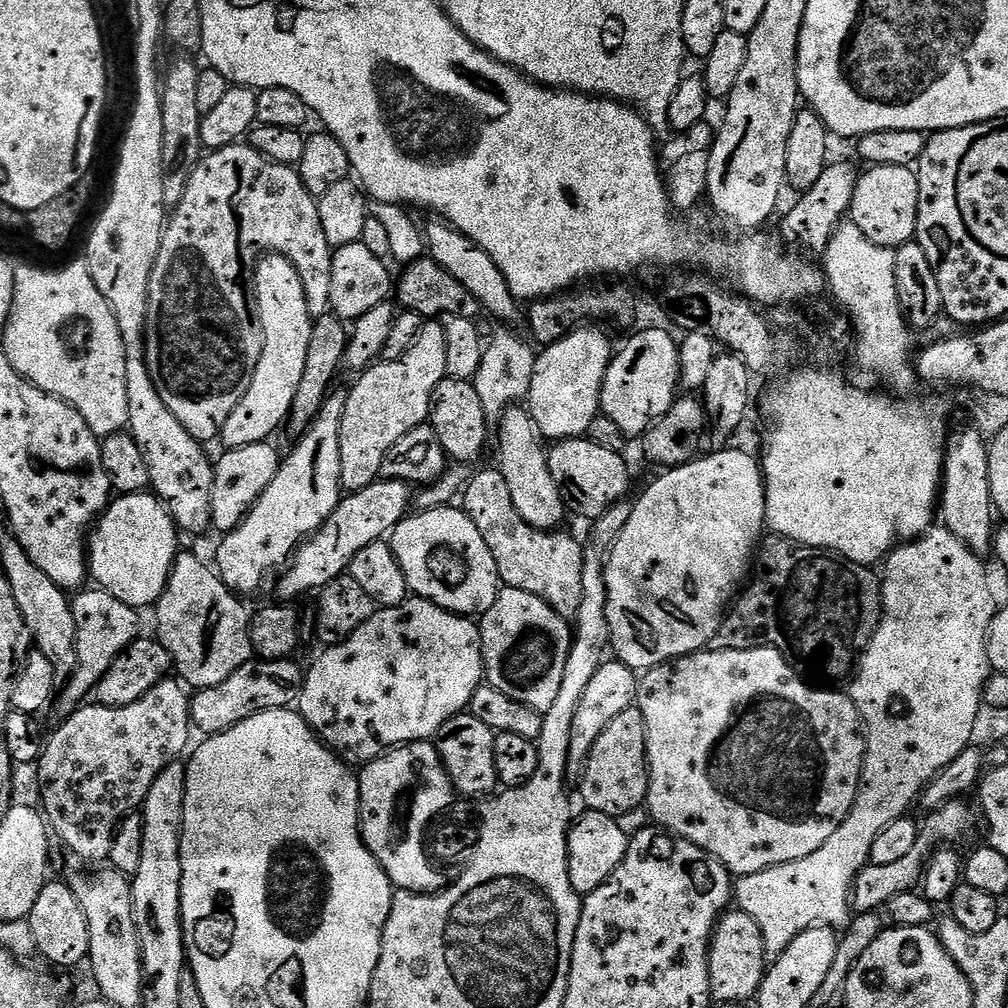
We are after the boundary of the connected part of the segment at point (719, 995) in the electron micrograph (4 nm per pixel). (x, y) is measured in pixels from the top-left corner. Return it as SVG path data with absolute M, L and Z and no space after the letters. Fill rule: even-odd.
M739 910L725 911L712 933L712 945L708 951L710 984L713 1001L720 1004L744 1004L755 1001L764 981L766 965L770 958L764 949L762 930L750 914Z

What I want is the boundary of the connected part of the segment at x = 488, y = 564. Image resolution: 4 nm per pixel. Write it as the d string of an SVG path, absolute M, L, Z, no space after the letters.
M445 506L409 514L390 534L390 543L402 574L406 574L409 593L469 618L479 618L494 606L502 587L498 565L463 507Z

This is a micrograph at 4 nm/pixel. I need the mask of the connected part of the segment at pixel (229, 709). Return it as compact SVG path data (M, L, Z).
M250 659L226 682L218 682L218 686L201 688L192 696L192 722L208 736L217 736L220 732L238 726L246 718L271 708L286 708L299 701L304 689L305 669L295 664L295 659L262 660Z

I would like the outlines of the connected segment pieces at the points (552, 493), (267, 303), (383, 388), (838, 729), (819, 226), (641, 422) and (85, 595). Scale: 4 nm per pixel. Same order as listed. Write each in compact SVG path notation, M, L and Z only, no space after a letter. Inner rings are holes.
M510 406L501 414L498 427L500 429L497 432L495 429L494 432L495 443L496 440L500 443L500 461L498 461L498 467L502 478L506 478L506 486L510 490L510 498L514 502L514 510L518 510L520 517L530 526L545 530L559 529L563 525L560 523L564 520L566 505L563 498L560 497L560 491L554 482L554 478L550 474L546 444L540 435L540 431L536 428L536 424L532 421L532 415L528 412L527 407Z
M265 254L256 264L254 291L264 335L262 358L258 358L254 378L250 378L250 386L246 394L242 394L242 402L234 406L230 418L226 418L222 426L218 440L224 443L225 449L271 441L272 435L279 428L283 429L292 415L298 382L302 382L302 370L306 370L306 350L310 346L314 317L308 313L306 290L298 270L284 256Z
M440 322L425 323L416 344L405 356L397 360L381 359L359 373L356 385L346 392L344 413L340 423L340 483L349 493L362 490L381 479L380 467L386 454L410 430L425 423L432 411L432 395L436 387L447 377L446 336Z
M721 648L719 650L691 652L688 656L679 656L678 659L669 663L658 664L655 668L647 669L638 680L638 707L644 718L648 738L648 799L646 801L646 808L652 811L653 818L657 820L653 821L661 829L675 834L681 840L689 840L691 844L697 844L702 850L711 852L712 855L718 857L727 866L728 871L736 878L758 874L770 866L794 862L798 858L806 858L806 854L814 854L814 850L818 850L818 846L825 844L826 838L830 838L830 834L834 834L834 830L838 830L838 826L848 817L856 801L856 796L860 793L860 782L864 779L864 759L868 753L868 737L865 725L860 719L860 712L856 708L856 703L852 700L851 695L844 693L843 696L840 692L823 692L820 688L811 688L807 684L809 681L803 675L800 677L799 674L801 675L790 663L788 657L777 648L747 648L746 650Z
M844 160L837 164L836 161L829 163L828 167L822 170L822 178L818 178L818 182L810 186L810 190L799 193L800 201L785 214L779 235L785 241L801 240L810 251L823 253L837 225L849 215L857 179L858 168L854 165L847 164Z
M644 328L641 332L633 331L628 341L624 344L624 349L617 351L613 355L612 363L608 366L608 372L604 375L604 385L600 391L600 410L603 415L610 418L610 422L615 422L618 430L626 438L643 437L646 429L678 399L678 389L680 388L680 346L677 337L672 337L664 328Z
M88 586L77 591L71 601L76 627L76 669L58 696L61 713L64 714L75 712L95 693L102 674L110 670L114 658L118 658L118 654L122 654L122 650L126 650L126 646L133 644L141 635L141 613L126 606L126 602L118 602L114 594L105 592L99 586Z

